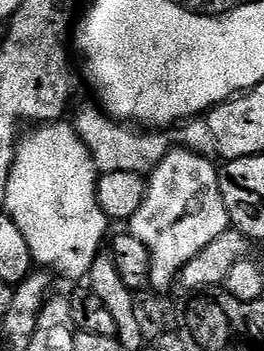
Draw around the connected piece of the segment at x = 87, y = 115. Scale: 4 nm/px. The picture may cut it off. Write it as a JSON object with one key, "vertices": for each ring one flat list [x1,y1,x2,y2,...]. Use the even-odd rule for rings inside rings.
{"vertices":[[93,107,84,109,78,120,73,121,73,125,80,134,84,146,92,154,92,162,97,166,99,173,124,170,149,174,156,166,160,166,160,162,164,162,164,158,168,158,170,152,179,150,194,152,197,156,207,158,218,156,216,138,212,135,211,128,206,125,205,119,195,118,169,130,150,130,142,134,146,136,137,136,134,133,137,131,133,127,111,120,101,107]]}

